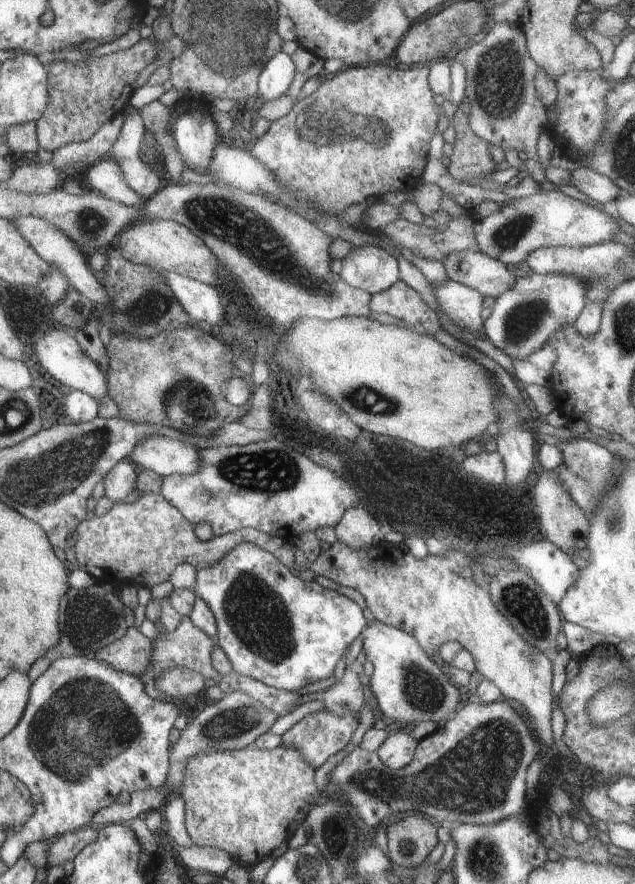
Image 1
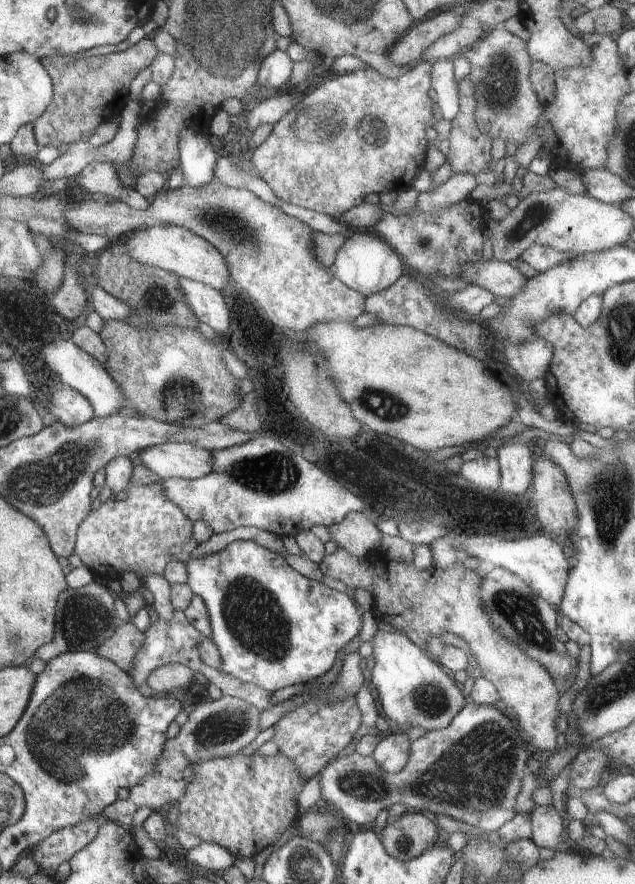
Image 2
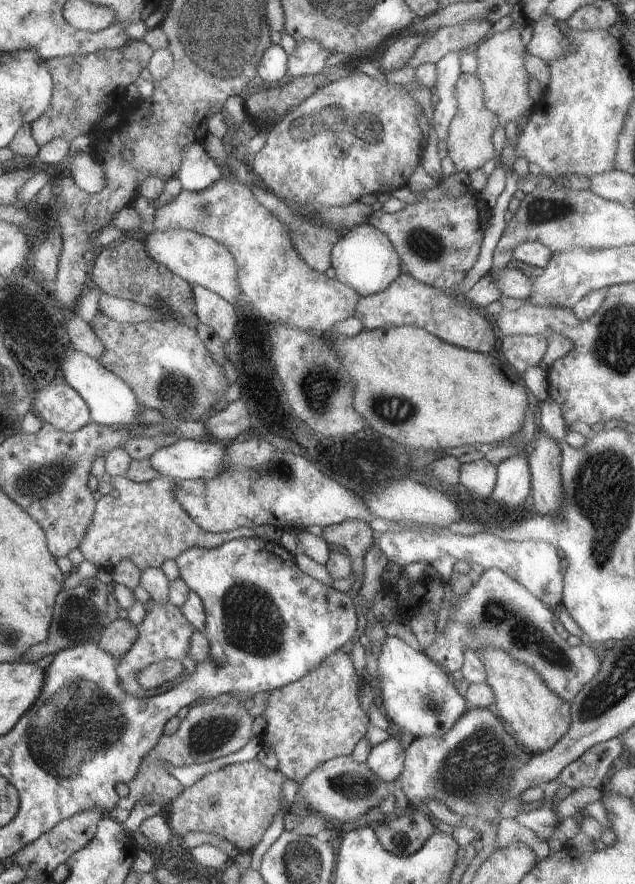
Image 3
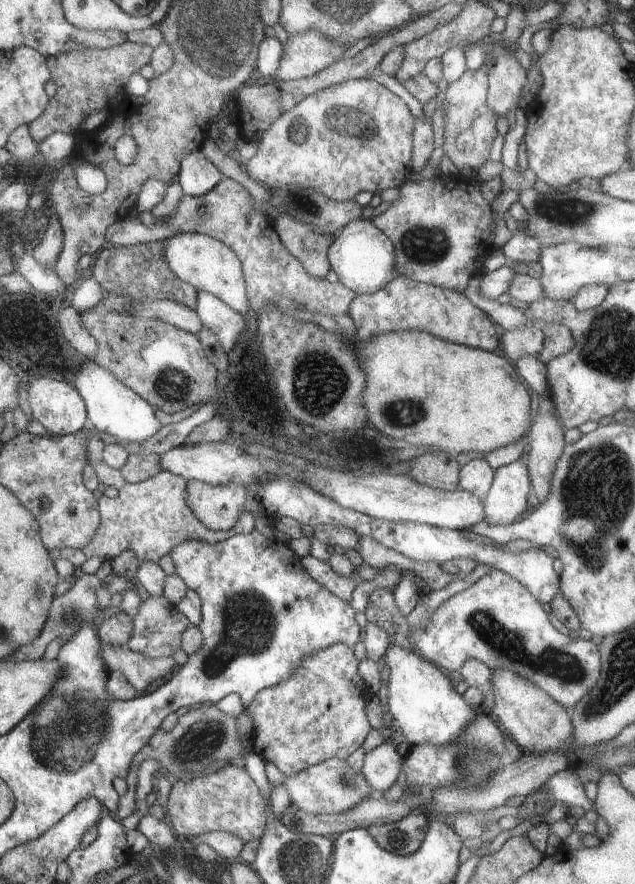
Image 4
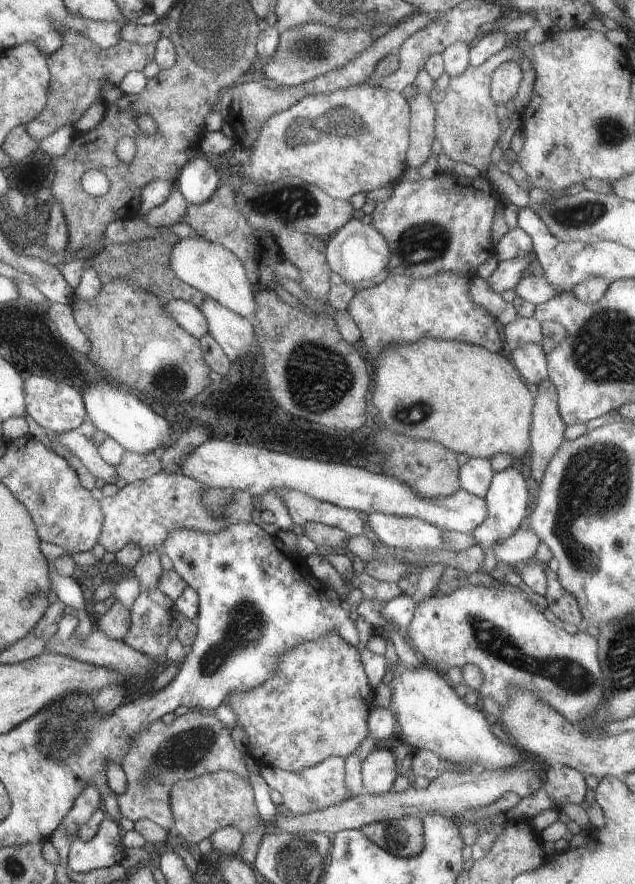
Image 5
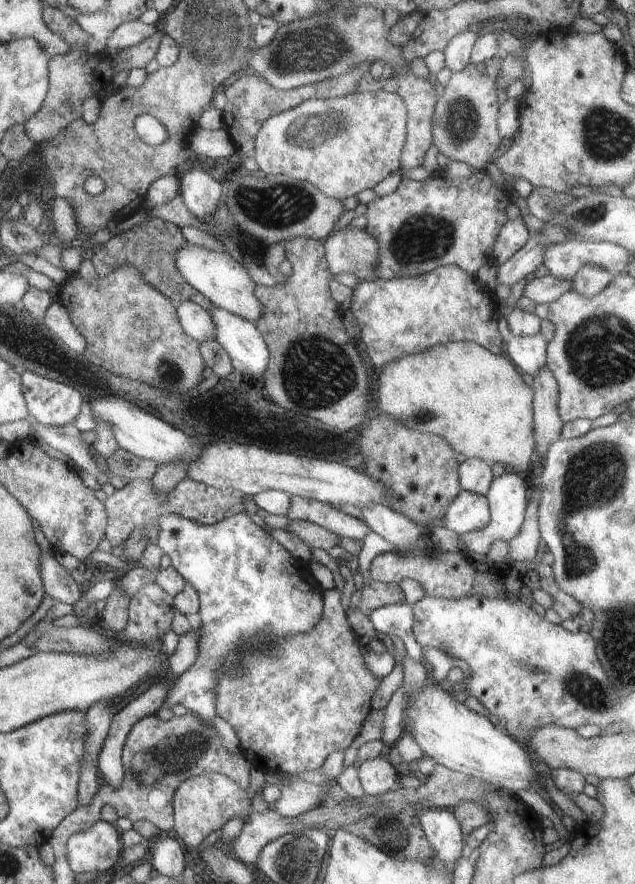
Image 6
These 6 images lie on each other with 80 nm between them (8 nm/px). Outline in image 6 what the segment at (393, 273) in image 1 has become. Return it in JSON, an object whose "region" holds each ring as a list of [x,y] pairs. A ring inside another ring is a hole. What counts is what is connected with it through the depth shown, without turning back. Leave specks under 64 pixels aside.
{"region":[[[344,228],[336,230],[330,237],[324,240],[324,256],[328,262],[328,268],[335,276],[339,273],[356,274],[358,281],[375,280],[376,262],[378,262],[378,242],[374,236],[368,236],[366,230],[360,228]]]}

